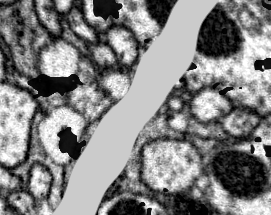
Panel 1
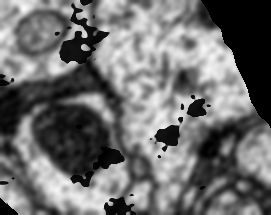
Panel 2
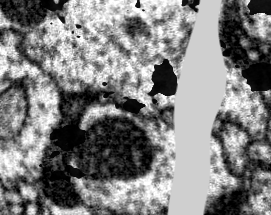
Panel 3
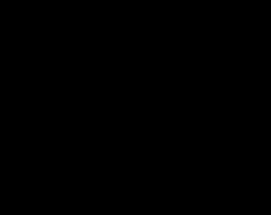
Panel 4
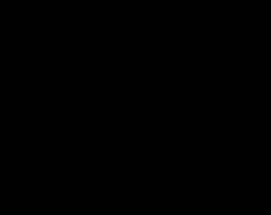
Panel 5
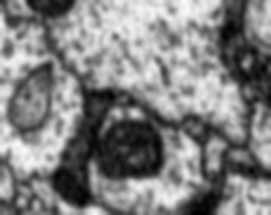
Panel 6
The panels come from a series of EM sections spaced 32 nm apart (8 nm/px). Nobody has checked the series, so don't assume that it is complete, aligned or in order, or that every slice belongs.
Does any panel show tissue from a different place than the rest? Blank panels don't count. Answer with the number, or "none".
1

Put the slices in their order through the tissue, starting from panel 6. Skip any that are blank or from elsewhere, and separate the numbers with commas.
6, 3, 2

